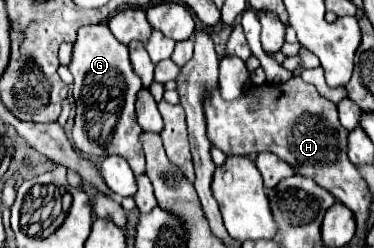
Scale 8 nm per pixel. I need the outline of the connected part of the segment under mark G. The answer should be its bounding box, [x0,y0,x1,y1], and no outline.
[69,23,145,175]

